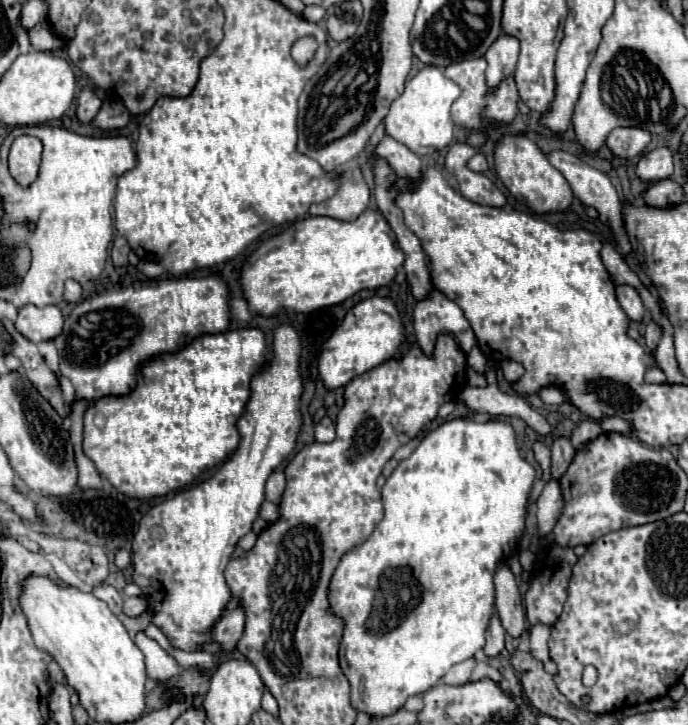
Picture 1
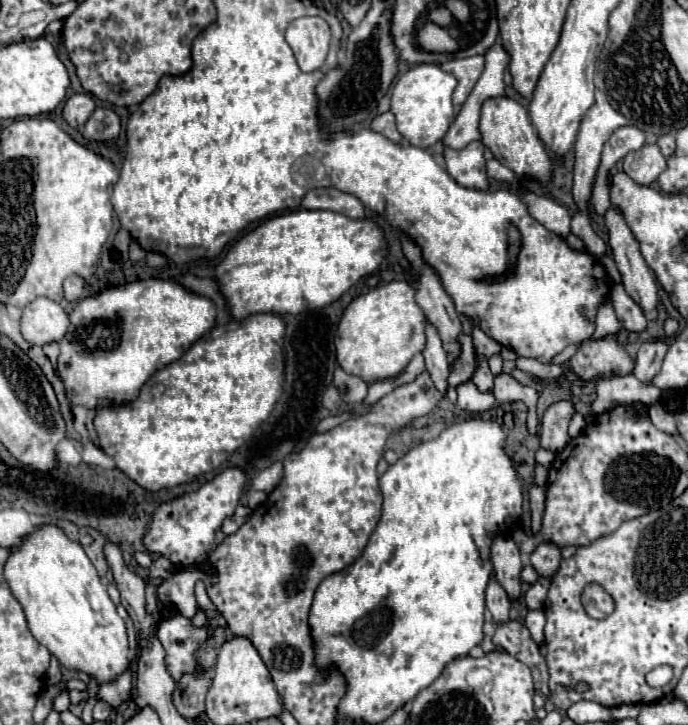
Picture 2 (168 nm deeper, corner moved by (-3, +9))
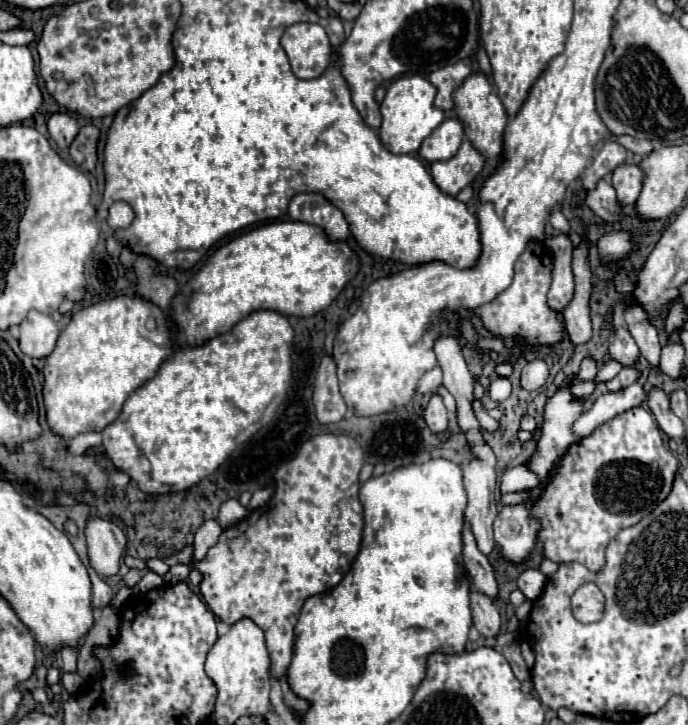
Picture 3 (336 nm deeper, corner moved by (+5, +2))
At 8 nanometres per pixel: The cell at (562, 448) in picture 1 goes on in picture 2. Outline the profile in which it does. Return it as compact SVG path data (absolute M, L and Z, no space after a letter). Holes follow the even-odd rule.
M567 400L553 404L543 414L543 420L541 420L541 448L543 450L557 454L567 446L569 442L567 428L573 414L575 414L573 402L567 402Z

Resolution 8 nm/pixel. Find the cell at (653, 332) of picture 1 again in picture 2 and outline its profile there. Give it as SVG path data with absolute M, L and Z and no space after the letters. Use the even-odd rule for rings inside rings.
M651 338L651 340L643 342L637 352L637 366L633 370L633 376L645 384L651 382L661 370L665 352L667 352L665 338Z

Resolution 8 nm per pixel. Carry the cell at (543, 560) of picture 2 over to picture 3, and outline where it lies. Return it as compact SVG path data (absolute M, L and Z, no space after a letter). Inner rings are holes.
M527 569L519 575L517 579L517 587L519 591L525 595L527 601L535 601L541 591L543 591L543 585L545 585L545 575L539 571L539 569Z

